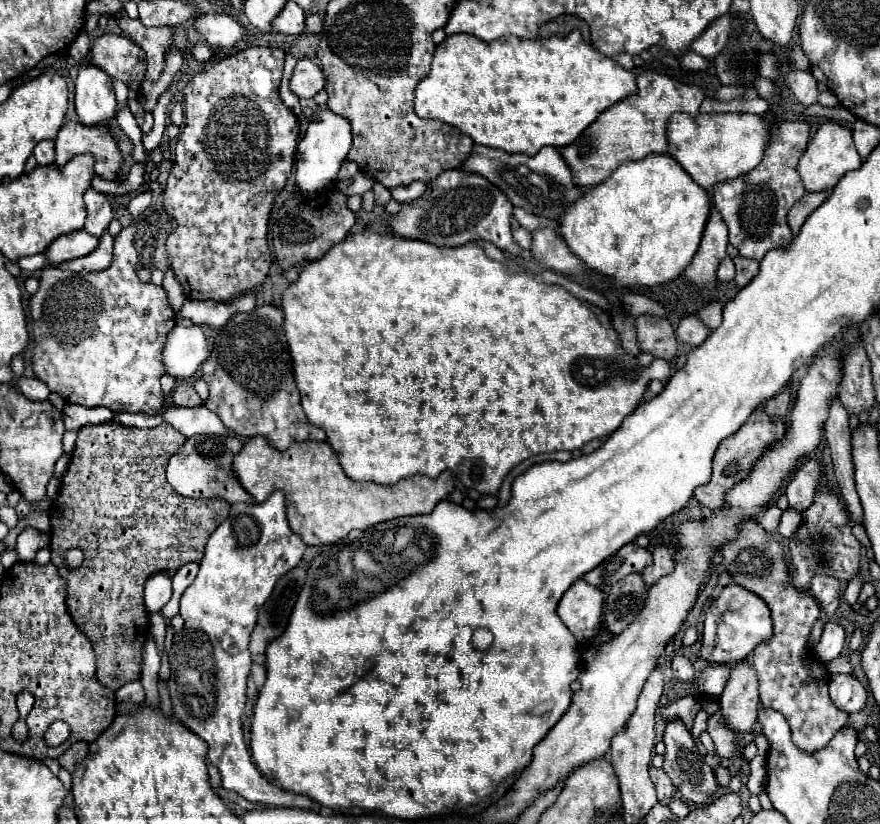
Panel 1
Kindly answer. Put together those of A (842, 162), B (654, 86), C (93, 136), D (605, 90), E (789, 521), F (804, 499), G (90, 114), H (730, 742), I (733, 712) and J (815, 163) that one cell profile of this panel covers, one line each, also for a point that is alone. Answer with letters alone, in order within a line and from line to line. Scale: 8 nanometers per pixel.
A J
B
C
D
E
F
G
H
I

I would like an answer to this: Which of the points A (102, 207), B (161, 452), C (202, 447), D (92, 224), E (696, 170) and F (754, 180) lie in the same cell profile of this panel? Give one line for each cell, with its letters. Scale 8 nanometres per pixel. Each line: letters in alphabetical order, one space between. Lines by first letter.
A D
B
C
E
F

